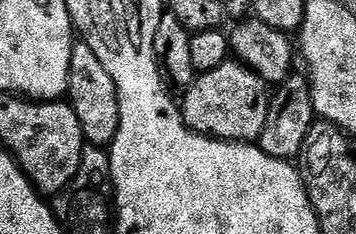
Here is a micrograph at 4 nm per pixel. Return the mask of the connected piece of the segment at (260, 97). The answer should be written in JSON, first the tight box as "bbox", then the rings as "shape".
{"bbox":[180,59,271,143],"shape":[[[228,59],[220,67],[195,76],[194,84],[185,90],[183,97],[186,98],[181,98],[180,108],[186,126],[201,137],[258,143],[262,139],[264,123],[268,123],[271,96],[271,90],[261,77],[257,77],[241,61]]]}

